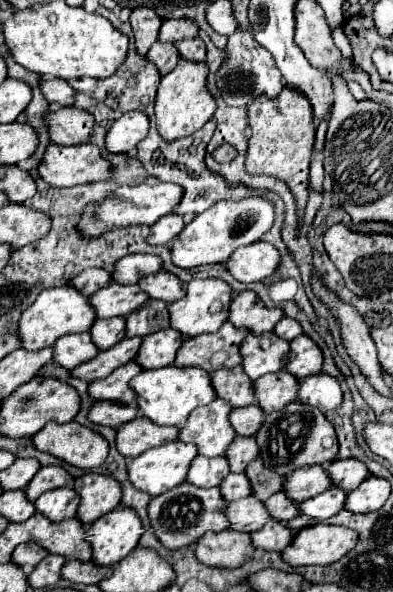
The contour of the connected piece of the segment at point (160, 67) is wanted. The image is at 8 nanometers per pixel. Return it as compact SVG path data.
M157 41L147 51L145 57L147 57L147 61L151 61L157 67L157 71L159 71L161 77L165 77L171 69L175 69L175 65L179 61L179 55L177 55L175 45L173 43L161 43L161 41Z

